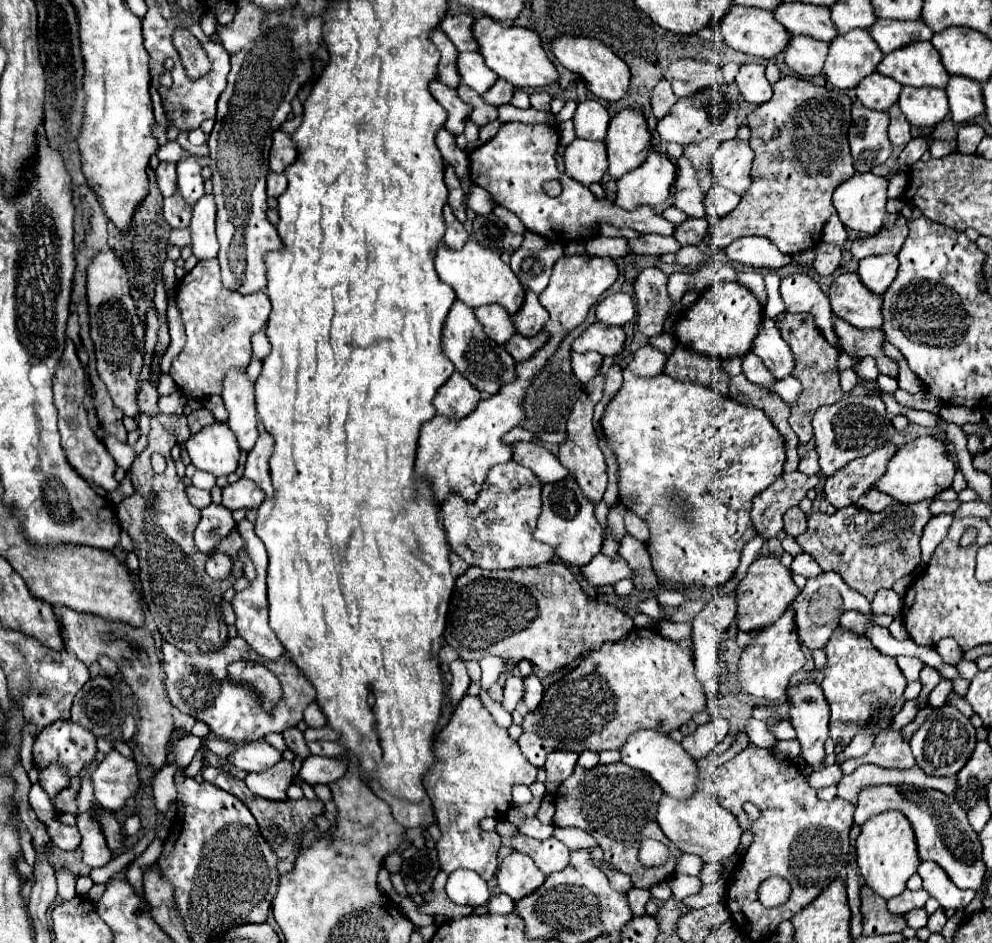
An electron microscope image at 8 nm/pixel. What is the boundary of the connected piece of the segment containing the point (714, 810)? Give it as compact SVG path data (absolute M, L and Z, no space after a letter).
M700 789L690 799L684 799L684 801L672 799L670 795L662 795L656 821L658 821L660 829L664 831L664 835L672 843L676 843L676 847L682 853L700 855L704 859L704 863L718 863L720 865L740 845L742 829L738 825L738 819L730 811L720 807L720 803L716 799L712 799L710 795L706 795Z

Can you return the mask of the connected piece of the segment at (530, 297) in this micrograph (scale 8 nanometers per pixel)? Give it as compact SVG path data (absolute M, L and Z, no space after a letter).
M526 291L526 299L524 299L520 311L516 315L512 315L512 319L516 323L518 333L532 337L538 331L542 331L544 323L548 321L548 311L540 305L538 295L534 291Z

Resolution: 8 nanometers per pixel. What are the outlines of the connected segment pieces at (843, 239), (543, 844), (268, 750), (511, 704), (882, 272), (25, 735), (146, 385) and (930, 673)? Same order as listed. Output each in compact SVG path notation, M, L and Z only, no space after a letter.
M832 215L832 217L828 219L828 223L824 225L822 241L824 241L824 243L832 243L832 245L838 245L838 247L844 247L844 245L848 243L846 227L840 223L838 215Z
M516 833L510 839L510 847L520 851L520 853L530 855L534 859L536 867L544 875L562 871L568 865L568 861L570 861L570 849L562 841L558 841L556 837L538 841L538 839L532 839L532 837Z
M254 741L254 743L246 743L240 745L238 749L234 749L226 761L238 769L244 771L266 771L272 765L276 765L282 759L282 753L278 749L274 749L272 745L268 745L266 741Z
M508 675L506 677L506 685L504 685L504 699L502 699L502 707L506 711L514 711L518 701L522 699L522 691L524 691L524 685L522 685L522 677L518 675Z
M878 255L878 257L866 257L858 264L858 275L862 283L876 293L884 293L892 281L896 279L898 271L898 257L896 255Z
M26 723L24 729L22 729L22 745L20 748L21 764L29 772L34 768L32 763L33 756L32 750L36 737L36 725L33 723Z
M144 381L142 387L140 387L140 411L148 413L148 415L156 415L158 409L156 409L156 403L158 403L158 391L156 387L150 383L150 381Z
M924 665L924 669L922 669L922 673L920 673L920 681L922 681L922 693L918 695L918 699L920 699L920 707L924 707L924 705L928 705L928 695L930 695L930 691L942 681L942 675L934 669L934 667L928 667L928 665Z

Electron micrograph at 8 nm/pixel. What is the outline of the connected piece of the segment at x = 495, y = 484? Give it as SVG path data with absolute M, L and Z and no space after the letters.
M514 459L494 465L488 471L476 501L468 503L458 493L448 493L448 499L440 505L440 511L452 551L470 567L480 569L516 569L550 563L554 557L552 547L532 537L542 507L540 495L542 483L536 479L536 473L528 471L528 467L516 463Z

